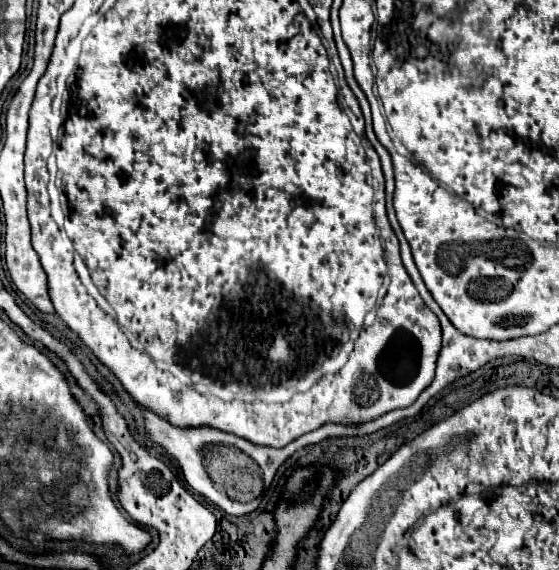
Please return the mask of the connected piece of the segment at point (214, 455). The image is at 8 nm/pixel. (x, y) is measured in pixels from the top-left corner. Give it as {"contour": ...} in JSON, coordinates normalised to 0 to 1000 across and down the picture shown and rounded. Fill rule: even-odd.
{"contour":[[[245,709],[256,737],[259,737],[259,754],[270,768],[270,775],[284,779],[302,800],[309,800],[335,842],[335,849],[345,856],[345,863],[374,874],[385,888],[403,895],[406,902],[417,905],[435,905],[453,898],[460,888],[445,884],[453,874],[467,867],[474,853],[485,849],[496,821],[535,786],[546,779],[567,779],[581,768],[603,768],[603,765],[624,765],[617,754],[617,744],[581,744],[560,758],[549,758],[546,765],[535,765],[531,772],[517,775],[510,786],[481,786],[481,782],[463,782],[463,779],[445,779],[445,772],[431,772],[428,765],[417,765],[410,758],[395,758],[388,751],[317,751],[313,744],[302,744],[292,730],[281,723],[274,726],[259,712]],[[424,786],[428,793],[417,793]],[[470,842],[470,849],[467,849]]]}

